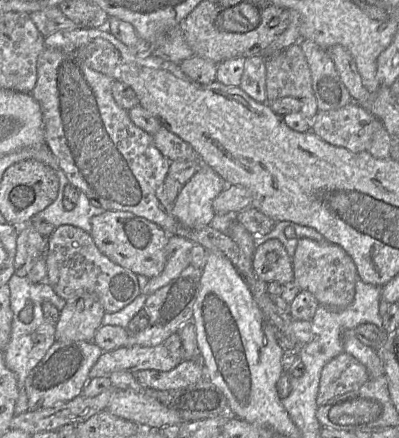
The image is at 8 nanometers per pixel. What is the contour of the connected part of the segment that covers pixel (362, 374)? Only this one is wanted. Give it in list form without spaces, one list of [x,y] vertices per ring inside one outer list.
[[[343,351],[323,368],[317,395],[318,407],[337,396],[357,390],[369,379],[366,367]]]

